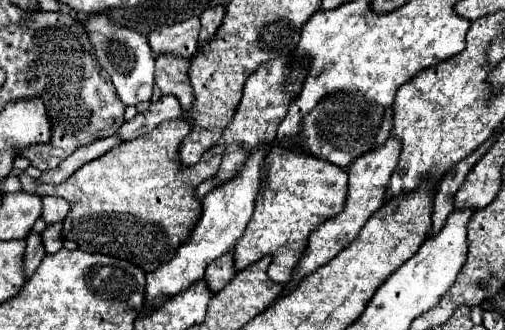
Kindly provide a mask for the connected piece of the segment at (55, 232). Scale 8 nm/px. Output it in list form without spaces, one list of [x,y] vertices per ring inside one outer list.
[[[51,224],[43,230],[43,246],[47,254],[55,254],[63,248],[63,236],[61,236],[61,224]]]

